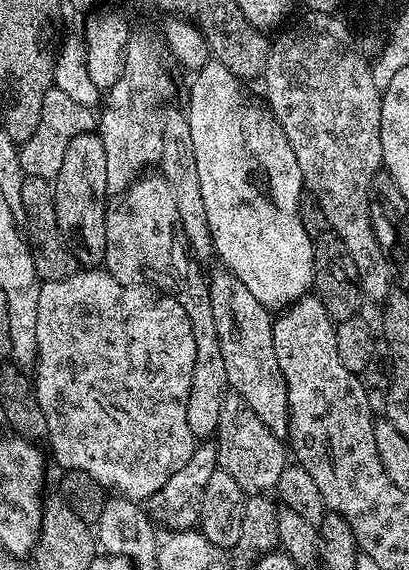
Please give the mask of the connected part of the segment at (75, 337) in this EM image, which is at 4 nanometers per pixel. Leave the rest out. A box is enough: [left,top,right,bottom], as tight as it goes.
[35,267,197,503]

